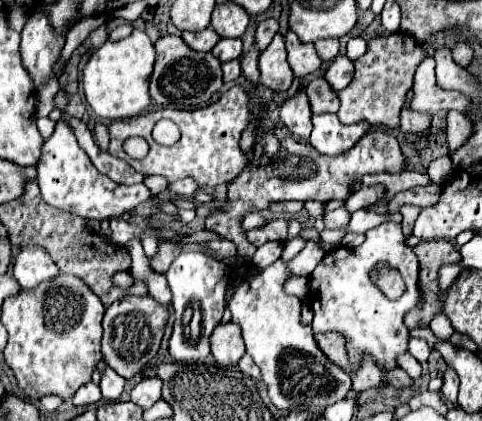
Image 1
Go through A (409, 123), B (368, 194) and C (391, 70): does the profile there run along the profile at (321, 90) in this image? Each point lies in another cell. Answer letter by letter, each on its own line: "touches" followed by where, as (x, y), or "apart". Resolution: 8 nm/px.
A: apart
B: apart
C: touches (339, 103)

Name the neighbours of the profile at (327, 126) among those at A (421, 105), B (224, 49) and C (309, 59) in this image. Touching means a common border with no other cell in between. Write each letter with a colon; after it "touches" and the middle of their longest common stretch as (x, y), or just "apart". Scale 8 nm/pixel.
A: apart
B: apart
C: apart

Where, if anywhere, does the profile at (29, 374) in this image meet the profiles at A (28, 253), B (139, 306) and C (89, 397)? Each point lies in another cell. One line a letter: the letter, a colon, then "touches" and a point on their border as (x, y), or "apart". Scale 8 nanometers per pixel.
A: touches (40, 283)
B: touches (102, 334)
C: touches (78, 388)

